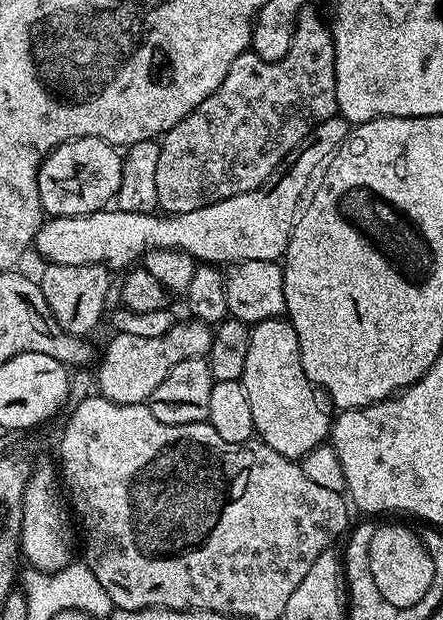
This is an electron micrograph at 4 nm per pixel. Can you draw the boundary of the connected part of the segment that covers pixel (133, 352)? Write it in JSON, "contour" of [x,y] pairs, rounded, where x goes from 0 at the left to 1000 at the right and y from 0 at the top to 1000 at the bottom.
{"contour":[[[436,511],[395,518],[384,531],[361,544],[298,544],[260,539],[257,548],[239,560],[230,573],[230,587],[221,592],[221,624],[233,644],[264,650],[330,650],[343,627],[379,608],[379,602],[406,582],[418,579],[465,579],[479,556],[483,535],[476,523],[454,521]]]}

